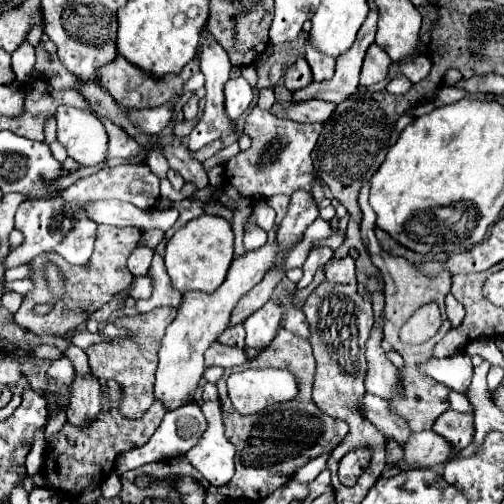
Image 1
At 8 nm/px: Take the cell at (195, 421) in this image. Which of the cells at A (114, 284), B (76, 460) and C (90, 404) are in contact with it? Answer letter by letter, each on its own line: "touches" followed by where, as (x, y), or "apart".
A: apart
B: touches (140, 445)
C: apart

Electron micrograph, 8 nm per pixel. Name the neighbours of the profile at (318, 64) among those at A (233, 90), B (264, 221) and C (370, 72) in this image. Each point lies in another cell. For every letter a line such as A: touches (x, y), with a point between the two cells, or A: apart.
A: apart
B: apart
C: apart

